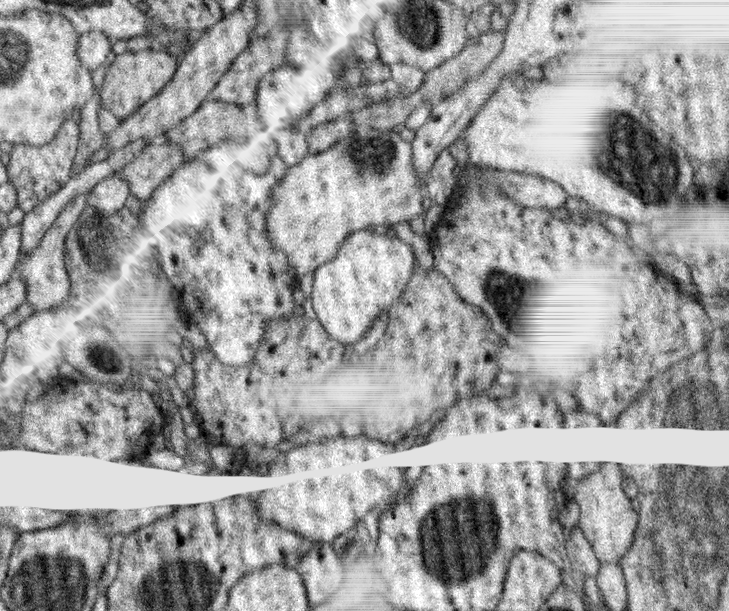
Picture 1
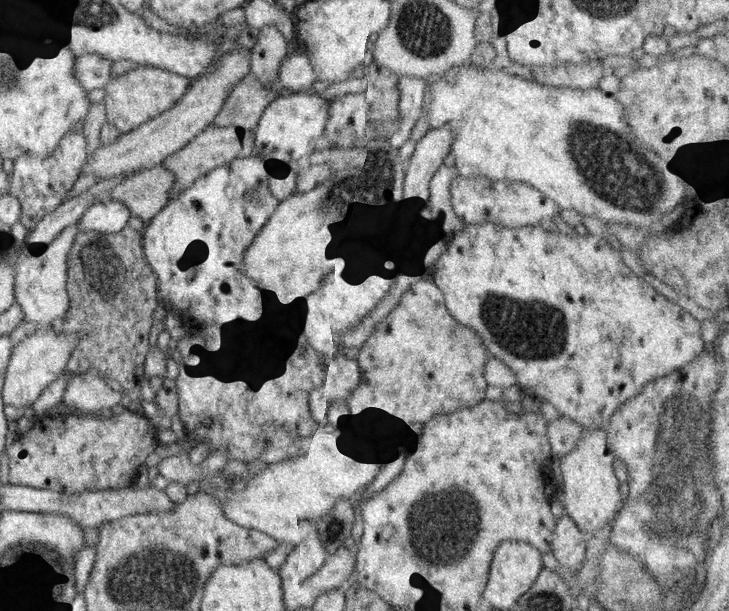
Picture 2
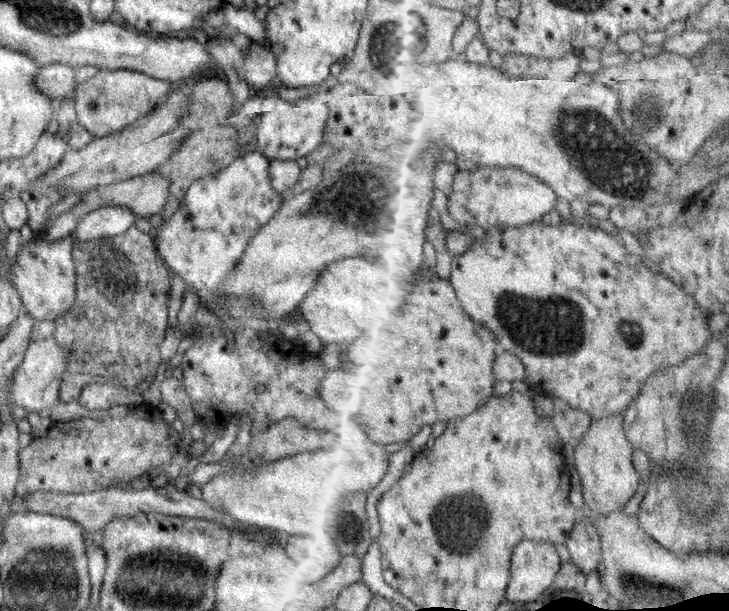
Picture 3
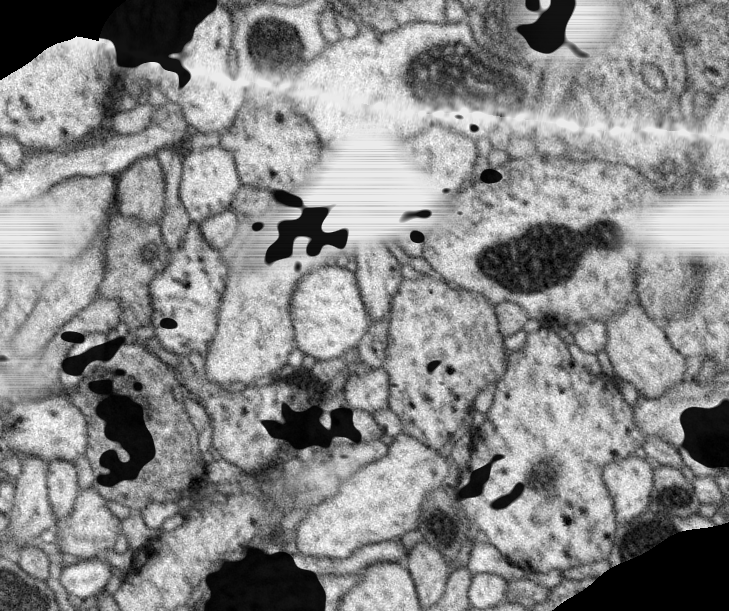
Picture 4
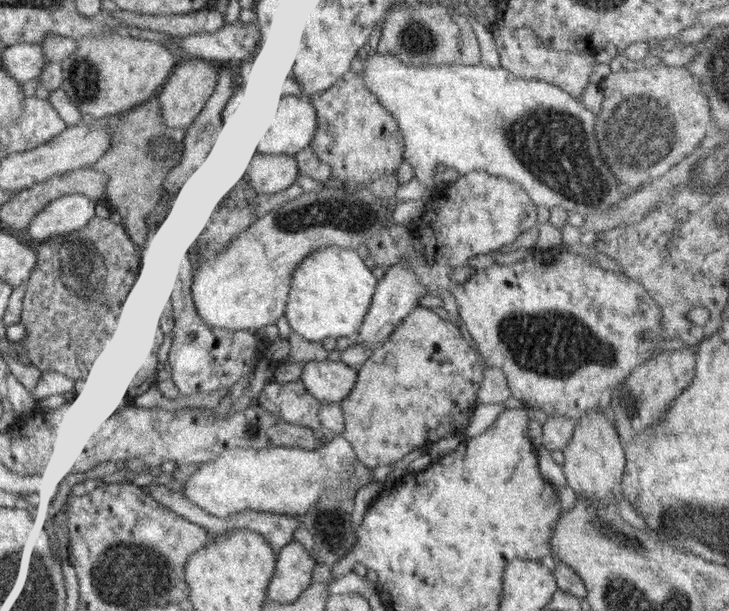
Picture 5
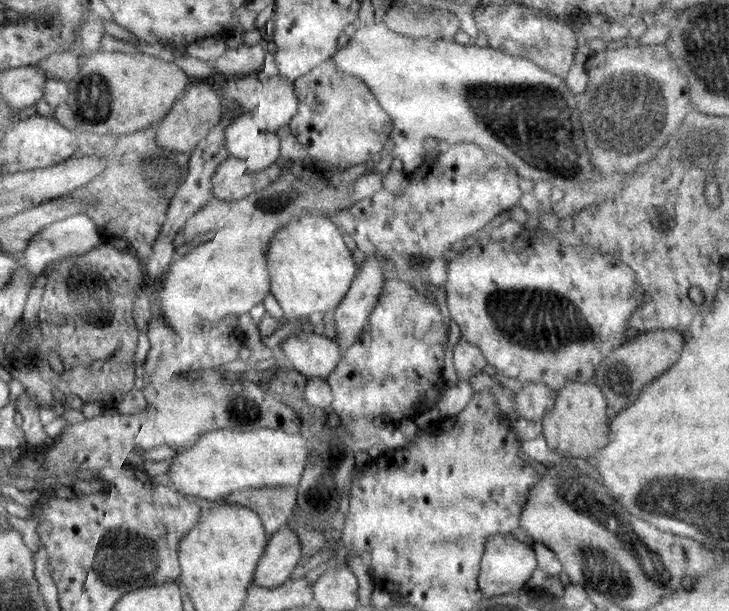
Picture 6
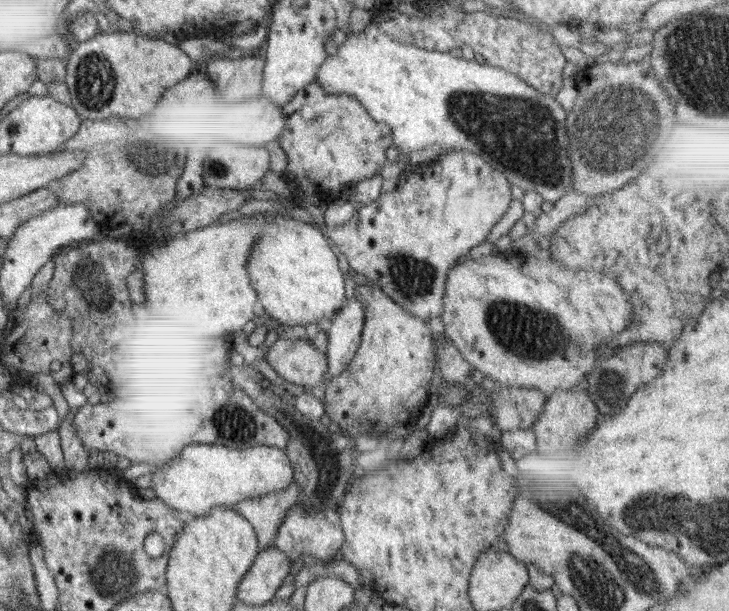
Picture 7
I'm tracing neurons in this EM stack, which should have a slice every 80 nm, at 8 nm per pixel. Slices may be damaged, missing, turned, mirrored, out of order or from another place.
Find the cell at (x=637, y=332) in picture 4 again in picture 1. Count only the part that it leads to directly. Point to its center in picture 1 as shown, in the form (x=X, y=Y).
(x=608, y=519)

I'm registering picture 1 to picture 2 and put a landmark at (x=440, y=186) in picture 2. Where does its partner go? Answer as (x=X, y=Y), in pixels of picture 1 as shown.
(x=438, y=171)

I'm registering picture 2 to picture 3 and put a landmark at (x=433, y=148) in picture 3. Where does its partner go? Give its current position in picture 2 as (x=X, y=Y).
(x=424, y=150)

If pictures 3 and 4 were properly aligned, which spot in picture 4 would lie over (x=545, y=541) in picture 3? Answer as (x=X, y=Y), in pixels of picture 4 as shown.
(x=631, y=453)

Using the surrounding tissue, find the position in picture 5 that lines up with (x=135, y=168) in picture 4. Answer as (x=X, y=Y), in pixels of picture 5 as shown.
(x=200, y=67)

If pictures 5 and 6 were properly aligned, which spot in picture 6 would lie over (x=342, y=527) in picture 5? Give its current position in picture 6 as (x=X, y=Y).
(x=334, y=507)

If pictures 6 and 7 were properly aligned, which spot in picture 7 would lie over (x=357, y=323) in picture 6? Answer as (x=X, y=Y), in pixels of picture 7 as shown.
(x=353, y=338)

